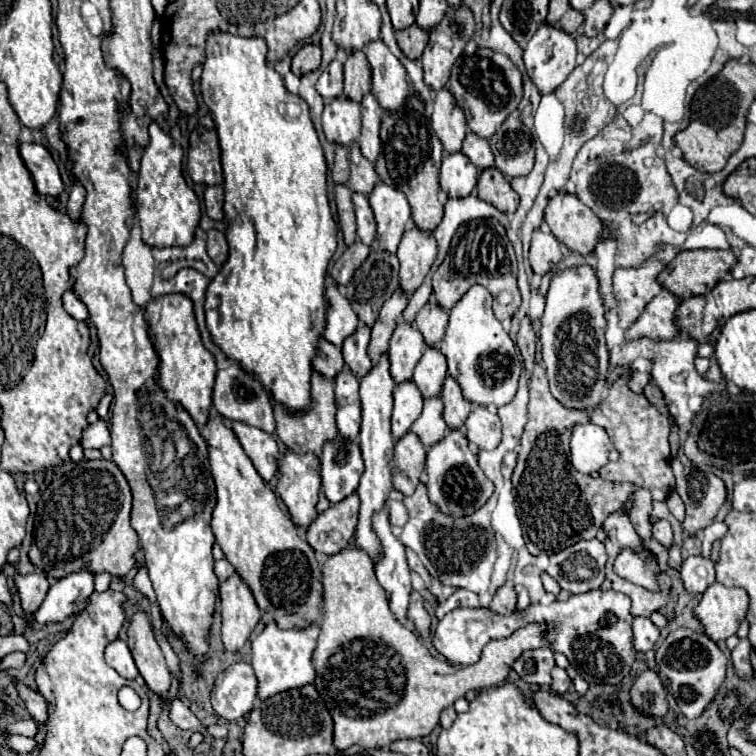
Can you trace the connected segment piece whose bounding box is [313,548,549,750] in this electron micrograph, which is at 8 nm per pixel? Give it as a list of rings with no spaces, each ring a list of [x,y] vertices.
[[[347,548],[335,556],[329,556],[327,562],[323,564],[323,588],[325,588],[325,596],[323,596],[323,620],[321,620],[321,634],[319,634],[319,640],[317,640],[317,648],[313,652],[313,666],[315,666],[315,672],[317,672],[317,678],[315,678],[315,688],[317,692],[323,696],[323,702],[327,704],[327,710],[331,712],[331,718],[333,718],[333,744],[337,750],[345,750],[353,744],[361,746],[361,748],[389,748],[395,740],[401,740],[401,738],[423,738],[423,736],[429,736],[431,730],[437,726],[439,722],[439,714],[443,708],[451,706],[457,698],[463,698],[467,690],[481,690],[485,686],[495,686],[499,682],[503,682],[509,674],[509,668],[511,664],[527,650],[535,650],[535,648],[543,648],[543,646],[549,646],[545,636],[547,636],[547,624],[527,624],[519,630],[515,630],[511,636],[507,638],[501,638],[501,640],[491,640],[485,648],[483,648],[483,654],[481,654],[481,660],[477,664],[471,664],[471,666],[451,666],[449,662],[443,662],[443,660],[437,660],[429,654],[429,650],[419,642],[419,638],[413,634],[413,630],[409,630],[407,626],[399,624],[397,618],[391,614],[389,610],[389,604],[387,604],[387,596],[381,588],[381,584],[377,582],[375,578],[375,570],[373,570],[373,562],[371,558],[357,550],[357,548]]]

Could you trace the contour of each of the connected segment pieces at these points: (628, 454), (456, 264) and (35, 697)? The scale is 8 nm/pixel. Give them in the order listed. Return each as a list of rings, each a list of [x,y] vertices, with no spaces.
[[[621,374],[611,386],[607,400],[601,402],[593,414],[591,422],[603,426],[611,438],[611,444],[619,450],[617,462],[607,462],[599,476],[605,480],[621,480],[621,482],[635,482],[647,488],[653,494],[653,500],[665,500],[669,492],[675,488],[675,476],[669,464],[669,432],[671,420],[669,416],[661,414],[643,394],[635,394],[629,388],[629,376]]]
[[[495,218],[461,224],[451,240],[451,248],[443,264],[433,274],[433,294],[443,310],[451,310],[475,284],[483,284],[491,292],[493,314],[497,320],[513,318],[513,314],[521,306],[521,294],[517,288],[517,260],[505,228]]]
[[[15,682],[15,686],[17,686],[19,698],[25,702],[25,708],[29,710],[29,714],[31,714],[37,722],[45,722],[45,720],[47,720],[47,702],[45,702],[45,698],[43,698],[39,692],[31,690],[31,688],[29,688],[27,684],[23,684],[23,682]]]

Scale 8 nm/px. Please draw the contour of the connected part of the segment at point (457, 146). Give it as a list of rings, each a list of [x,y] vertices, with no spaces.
[[[447,88],[439,90],[435,96],[431,126],[433,126],[435,134],[439,136],[443,150],[447,154],[455,154],[461,150],[461,144],[463,144],[469,128],[465,124],[463,110],[455,106],[455,100]]]

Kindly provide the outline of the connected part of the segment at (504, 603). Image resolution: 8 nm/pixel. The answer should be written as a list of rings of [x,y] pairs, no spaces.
[[[503,584],[497,590],[497,594],[493,596],[489,608],[499,616],[511,616],[511,612],[515,610],[515,590],[511,586]]]

